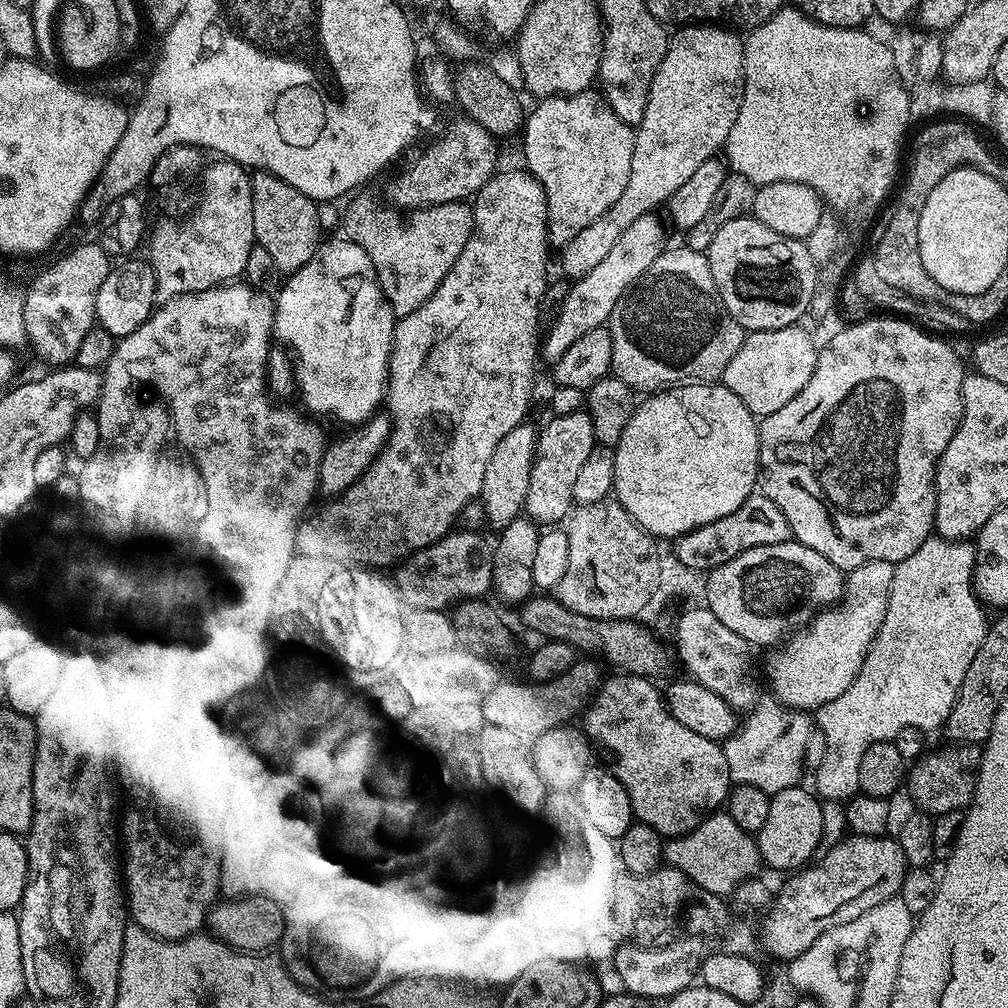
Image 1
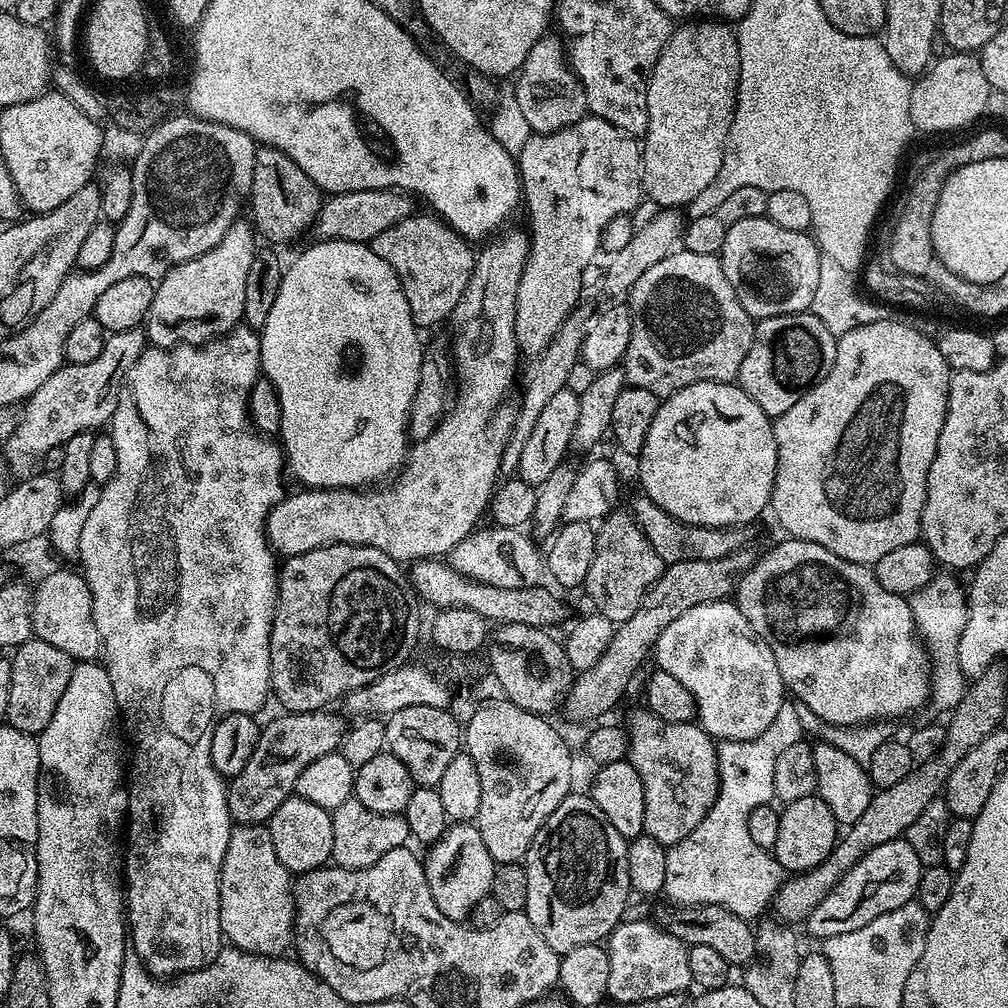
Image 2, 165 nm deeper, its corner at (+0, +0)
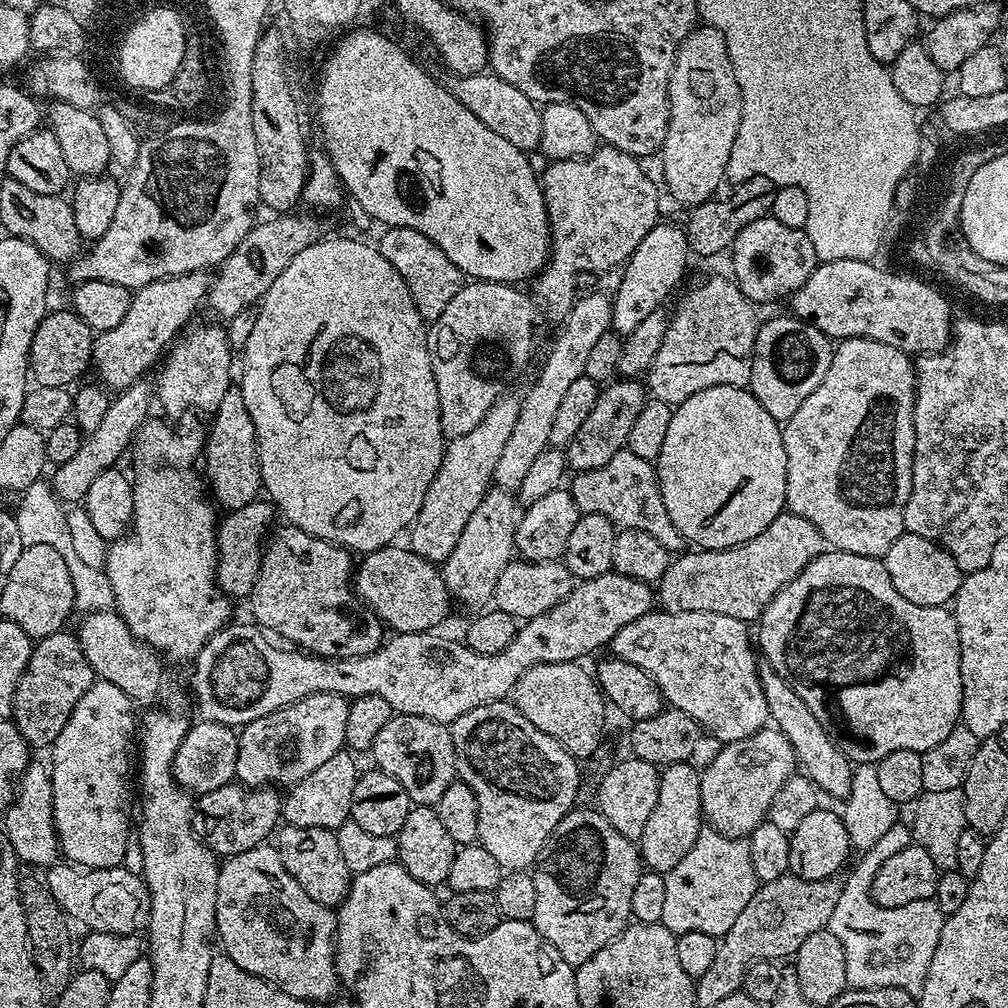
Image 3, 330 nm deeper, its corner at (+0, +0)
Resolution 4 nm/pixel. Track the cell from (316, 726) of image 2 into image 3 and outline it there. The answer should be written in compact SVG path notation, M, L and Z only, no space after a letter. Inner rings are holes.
M241 782L218 786L218 790L199 793L194 804L194 820L197 825L212 824L208 828L206 843L217 857L227 858L242 854L254 846L265 843L268 835L277 831L281 823L281 797L276 796L277 789L272 786L249 787Z

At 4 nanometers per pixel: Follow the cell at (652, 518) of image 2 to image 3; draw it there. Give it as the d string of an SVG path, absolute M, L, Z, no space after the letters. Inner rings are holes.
M625 450L614 454L614 458L606 462L606 466L577 472L571 480L570 491L581 513L602 514L610 518L610 522L620 530L643 530L644 533L653 535L658 542L662 542L669 554L685 551L684 536L678 530L678 526L670 522L666 502L662 502L660 482L656 479L656 466L653 461L638 458L638 454Z

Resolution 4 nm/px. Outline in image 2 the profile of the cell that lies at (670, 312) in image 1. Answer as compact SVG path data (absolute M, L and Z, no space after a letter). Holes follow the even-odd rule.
M673 250L634 282L626 303L632 315L632 329L622 367L624 379L631 387L650 390L663 398L698 382L732 382L739 377L742 358L746 358L746 350L750 350L754 320L738 302L734 286L730 286L716 256Z

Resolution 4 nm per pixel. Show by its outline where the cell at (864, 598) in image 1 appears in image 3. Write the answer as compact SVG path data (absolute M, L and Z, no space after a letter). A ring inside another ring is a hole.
M904 531L882 559L886 574L890 574L890 582L894 582L894 590L898 590L902 598L918 602L918 606L944 606L955 601L962 579L960 567L943 546L935 544L930 538Z

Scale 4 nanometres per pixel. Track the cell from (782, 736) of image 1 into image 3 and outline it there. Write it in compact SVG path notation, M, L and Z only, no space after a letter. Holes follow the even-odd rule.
M711 826L701 828L694 846L686 858L664 876L666 895L660 923L677 934L690 930L702 930L717 938L726 934L738 914L742 914L746 902L754 898L758 881L754 866L750 863L750 846L747 839L727 836Z

